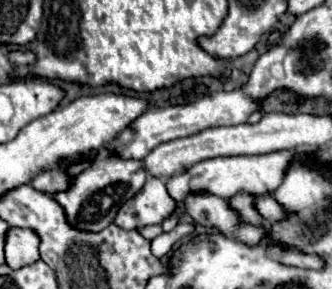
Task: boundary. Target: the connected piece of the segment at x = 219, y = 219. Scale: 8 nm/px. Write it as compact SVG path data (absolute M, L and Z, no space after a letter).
M192 193L188 195L188 201L186 201L186 211L188 215L200 223L200 225L206 225L206 227L218 227L218 231L222 233L228 233L228 237L236 237L236 241L244 241L246 245L256 245L262 237L268 235L268 227L254 227L254 225L244 225L240 221L240 217L236 217L236 213L232 213L232 209L228 209L228 203L220 197L212 197L208 193Z

